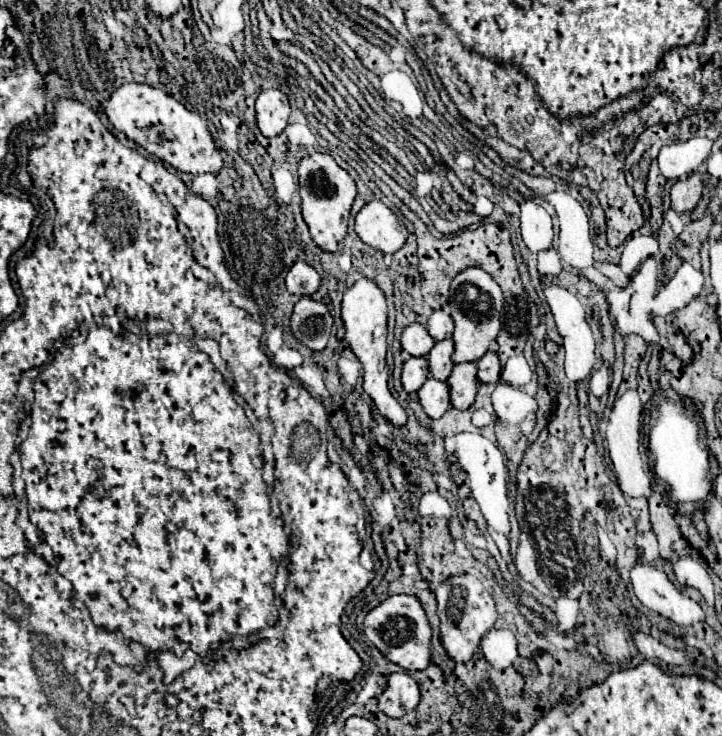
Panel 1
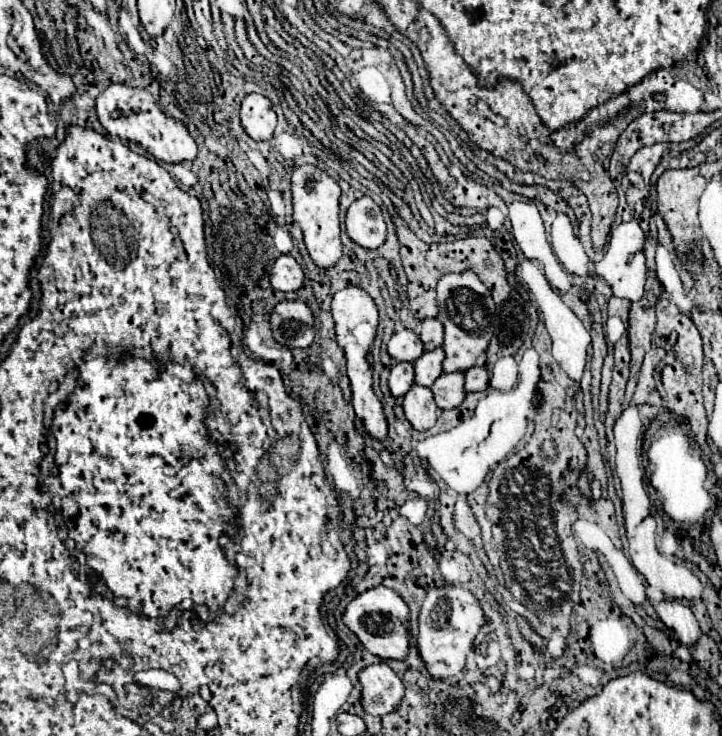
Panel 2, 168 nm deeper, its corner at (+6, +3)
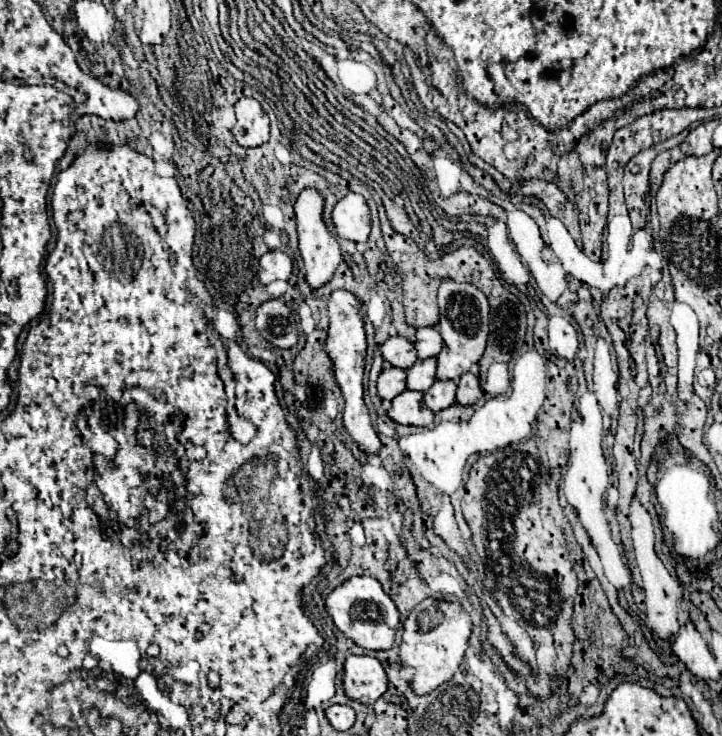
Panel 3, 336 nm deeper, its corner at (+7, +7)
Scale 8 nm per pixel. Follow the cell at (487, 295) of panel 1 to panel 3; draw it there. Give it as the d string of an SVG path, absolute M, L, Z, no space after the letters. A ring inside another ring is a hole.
M444 279L438 289L438 305L440 305L440 321L438 329L444 339L444 347L438 353L438 379L454 379L458 381L462 373L470 371L474 363L480 361L486 341L488 341L488 323L490 323L490 305L486 295L472 283L456 283L452 279Z

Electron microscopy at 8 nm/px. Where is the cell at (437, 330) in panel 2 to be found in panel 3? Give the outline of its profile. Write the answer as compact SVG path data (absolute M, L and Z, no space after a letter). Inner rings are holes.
M420 327L416 331L414 347L418 351L418 359L436 357L440 353L440 349L442 349L442 335L438 333L436 327Z

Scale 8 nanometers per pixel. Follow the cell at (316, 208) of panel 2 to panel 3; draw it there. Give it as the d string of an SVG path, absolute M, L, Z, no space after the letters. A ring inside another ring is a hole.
M316 187L302 189L302 193L298 195L298 201L294 205L294 213L296 213L296 221L298 221L298 249L300 249L300 255L304 259L306 281L312 289L316 289L316 287L322 287L324 283L328 283L332 279L332 275L334 275L334 271L342 259L340 247L322 219L324 197L320 195L320 191Z

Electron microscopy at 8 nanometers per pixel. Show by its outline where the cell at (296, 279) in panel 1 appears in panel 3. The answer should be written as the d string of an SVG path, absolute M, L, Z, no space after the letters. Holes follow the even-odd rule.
M270 251L270 253L262 255L262 259L260 259L258 279L264 285L268 285L268 283L272 283L276 279L288 281L290 275L292 275L292 269L294 269L292 259L286 253L282 253L282 251Z

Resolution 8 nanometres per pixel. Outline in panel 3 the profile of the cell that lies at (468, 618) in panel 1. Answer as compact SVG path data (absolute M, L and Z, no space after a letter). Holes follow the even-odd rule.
M428 597L410 611L408 619L404 621L400 661L404 667L412 667L416 671L410 683L416 695L426 695L454 677L456 669L464 659L470 633L472 633L472 619L456 601Z

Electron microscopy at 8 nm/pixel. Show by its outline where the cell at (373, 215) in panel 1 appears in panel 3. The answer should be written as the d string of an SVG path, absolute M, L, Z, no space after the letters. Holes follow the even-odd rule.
M348 193L340 199L332 211L332 219L340 237L354 243L366 243L372 231L370 207L366 199L358 193Z

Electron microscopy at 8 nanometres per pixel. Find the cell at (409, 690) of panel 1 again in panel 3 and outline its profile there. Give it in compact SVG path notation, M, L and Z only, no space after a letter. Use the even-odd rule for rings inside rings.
M350 655L344 663L344 691L350 699L374 705L388 691L388 677L382 663L368 655Z

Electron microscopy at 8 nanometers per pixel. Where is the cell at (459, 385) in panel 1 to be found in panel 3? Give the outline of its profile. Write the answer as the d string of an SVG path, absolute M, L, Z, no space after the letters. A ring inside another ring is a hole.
M436 379L432 383L432 387L424 393L424 401L434 413L450 407L456 401L456 383L452 379L448 379L448 381Z

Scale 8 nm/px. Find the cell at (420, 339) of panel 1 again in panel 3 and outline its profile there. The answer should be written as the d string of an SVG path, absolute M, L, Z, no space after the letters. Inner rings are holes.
M402 335L390 337L390 339L380 347L380 351L382 351L382 357L384 357L390 365L400 367L400 369L410 369L410 367L416 363L416 359L418 359L414 343L412 343L410 339L406 339L406 337L402 337Z

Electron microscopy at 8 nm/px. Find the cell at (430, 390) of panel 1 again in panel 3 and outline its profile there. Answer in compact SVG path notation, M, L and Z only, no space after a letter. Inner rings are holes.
M406 389L400 393L388 411L388 415L402 425L416 425L416 427L426 427L432 423L434 413L424 405L424 395L420 391L410 391Z

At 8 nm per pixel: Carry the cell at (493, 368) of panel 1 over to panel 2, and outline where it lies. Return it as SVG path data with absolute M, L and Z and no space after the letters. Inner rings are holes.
M471 367L465 373L465 391L473 393L473 391L485 391L489 387L489 375L485 367Z

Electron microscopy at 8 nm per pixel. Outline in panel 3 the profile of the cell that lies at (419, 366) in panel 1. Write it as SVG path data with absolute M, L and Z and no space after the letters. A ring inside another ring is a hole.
M386 367L378 377L378 395L392 401L402 391L406 391L406 371L400 367Z

